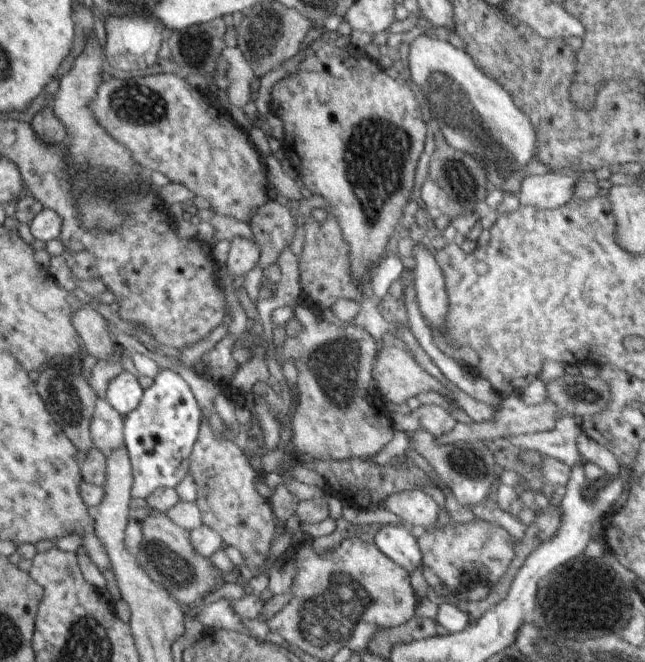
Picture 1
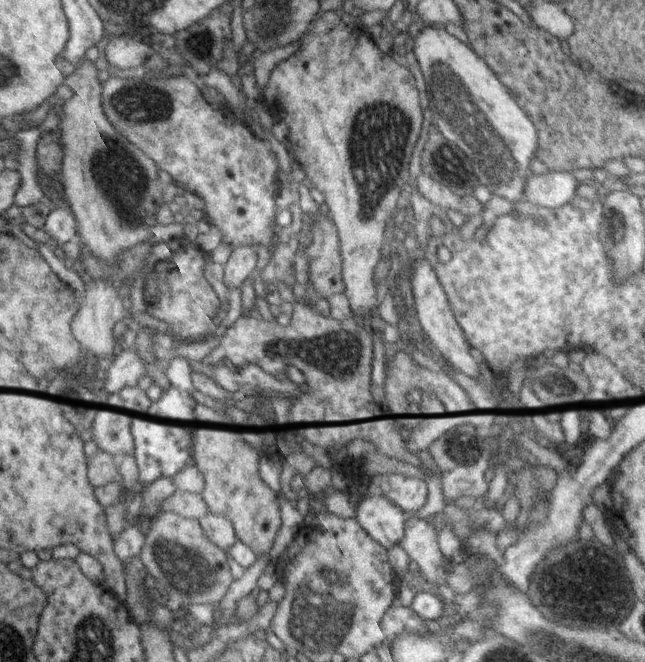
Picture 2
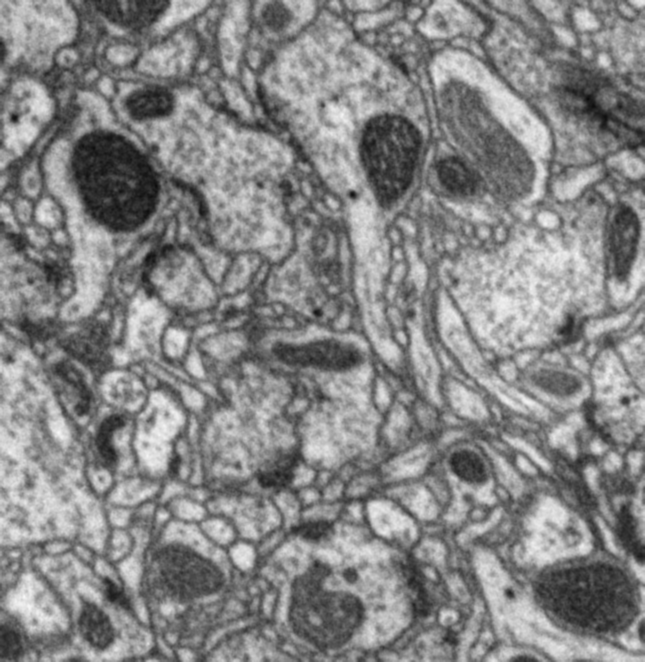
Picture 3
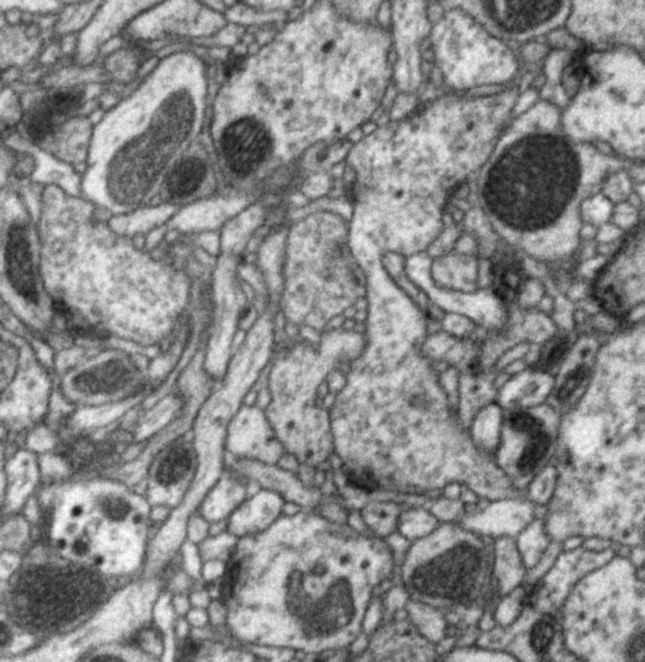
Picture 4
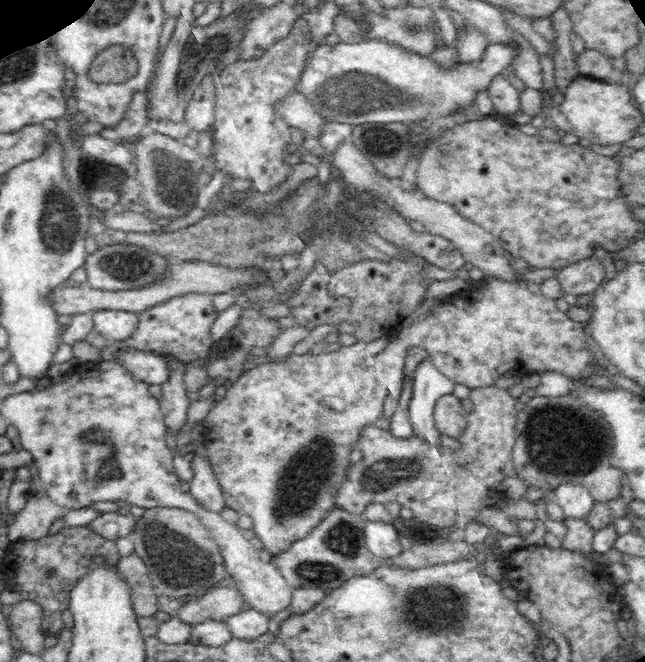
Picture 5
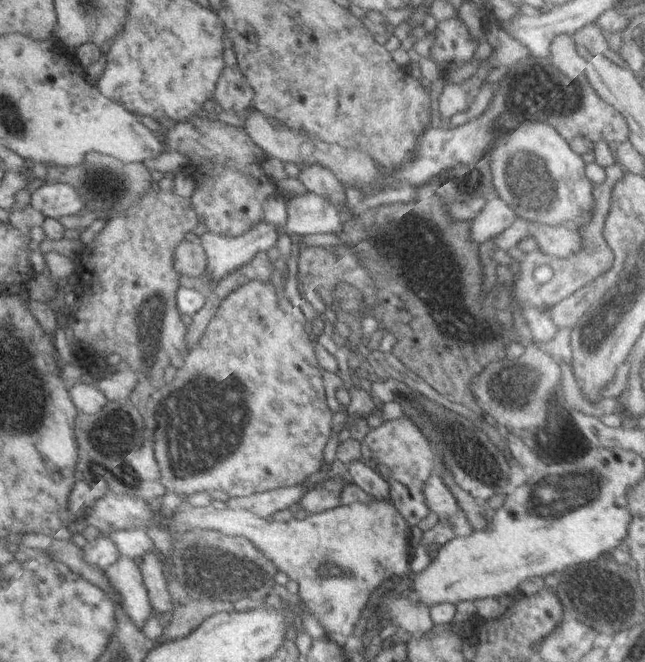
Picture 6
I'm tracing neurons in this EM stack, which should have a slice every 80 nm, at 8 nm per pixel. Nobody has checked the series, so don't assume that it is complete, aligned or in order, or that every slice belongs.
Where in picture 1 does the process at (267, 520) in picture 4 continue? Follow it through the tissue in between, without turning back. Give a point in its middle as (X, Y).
(396, 541)

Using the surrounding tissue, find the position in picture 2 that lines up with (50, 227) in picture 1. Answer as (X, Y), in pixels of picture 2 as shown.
(61, 233)

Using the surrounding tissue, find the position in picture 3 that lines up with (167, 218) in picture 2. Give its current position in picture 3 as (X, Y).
(166, 219)

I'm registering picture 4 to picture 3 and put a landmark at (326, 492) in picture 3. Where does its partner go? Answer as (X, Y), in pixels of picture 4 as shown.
(318, 492)

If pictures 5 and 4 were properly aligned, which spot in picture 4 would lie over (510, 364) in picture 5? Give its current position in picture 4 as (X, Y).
(441, 188)

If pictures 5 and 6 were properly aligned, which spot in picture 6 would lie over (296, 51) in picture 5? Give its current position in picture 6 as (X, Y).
(590, 193)

